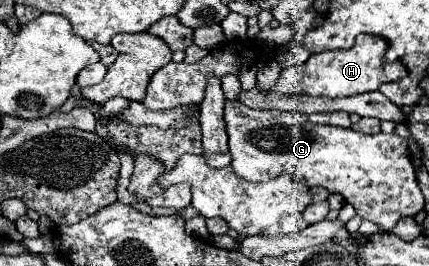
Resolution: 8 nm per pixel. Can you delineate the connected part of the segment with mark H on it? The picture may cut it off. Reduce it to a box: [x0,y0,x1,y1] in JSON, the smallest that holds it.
[272,34,408,98]

